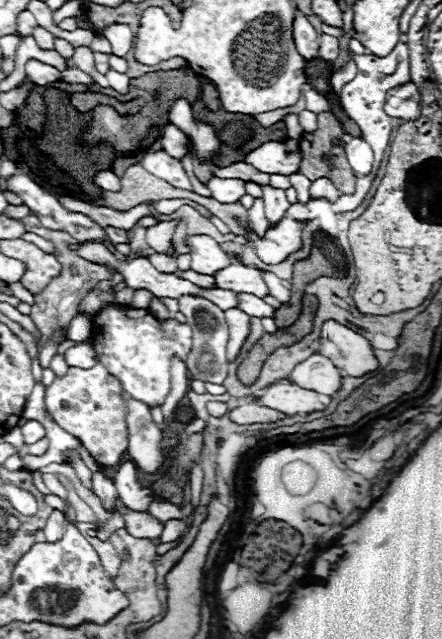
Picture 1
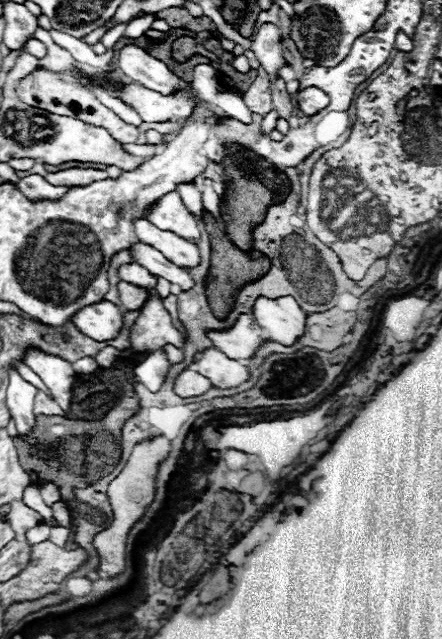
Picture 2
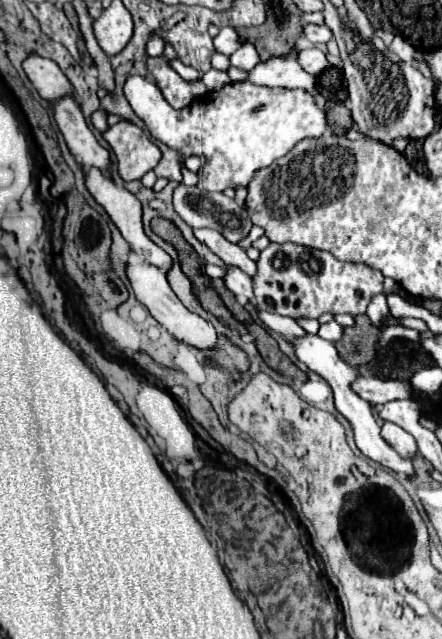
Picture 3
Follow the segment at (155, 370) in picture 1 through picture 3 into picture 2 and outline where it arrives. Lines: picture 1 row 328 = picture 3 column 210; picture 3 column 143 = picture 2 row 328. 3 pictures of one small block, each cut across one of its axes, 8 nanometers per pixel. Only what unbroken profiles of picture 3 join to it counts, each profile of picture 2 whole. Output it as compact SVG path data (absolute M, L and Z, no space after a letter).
M100 300L92 306L84 306L82 310L78 310L72 316L72 322L84 336L104 342L118 336L122 328L122 316L124 312L120 310L120 306L108 300Z

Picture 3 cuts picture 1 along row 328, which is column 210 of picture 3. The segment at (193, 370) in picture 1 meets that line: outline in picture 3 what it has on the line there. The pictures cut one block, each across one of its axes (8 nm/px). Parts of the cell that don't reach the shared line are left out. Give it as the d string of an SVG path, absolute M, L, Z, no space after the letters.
M180 184L174 190L174 210L178 212L178 216L188 226L192 226L192 228L214 228L232 244L238 244L242 238L246 238L250 228L252 228L252 220L246 218L248 214L244 214L244 210L232 198L228 198L222 192L204 192L196 186Z

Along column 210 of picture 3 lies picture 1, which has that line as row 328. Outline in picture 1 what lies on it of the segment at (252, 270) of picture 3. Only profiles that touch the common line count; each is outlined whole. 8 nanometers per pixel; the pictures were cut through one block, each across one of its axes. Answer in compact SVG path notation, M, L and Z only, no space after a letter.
M230 308L224 311L228 328L230 328L230 338L228 338L228 362L234 362L242 350L244 340L250 334L250 316L240 312L238 308Z

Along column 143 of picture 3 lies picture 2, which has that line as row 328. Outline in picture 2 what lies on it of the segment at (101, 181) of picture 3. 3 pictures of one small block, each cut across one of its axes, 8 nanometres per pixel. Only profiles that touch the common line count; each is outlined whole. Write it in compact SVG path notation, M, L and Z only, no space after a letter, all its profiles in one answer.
M240 314L232 328L210 330L206 332L206 336L220 352L224 352L232 360L248 360L264 340L252 314Z

